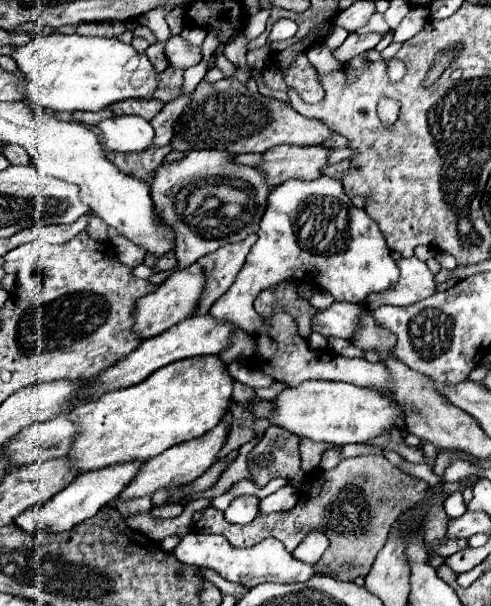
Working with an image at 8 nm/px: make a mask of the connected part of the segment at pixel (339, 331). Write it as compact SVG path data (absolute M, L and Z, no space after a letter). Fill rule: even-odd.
M334 302L330 308L320 310L312 318L312 330L322 336L348 338L356 330L360 322L360 304L350 302Z

